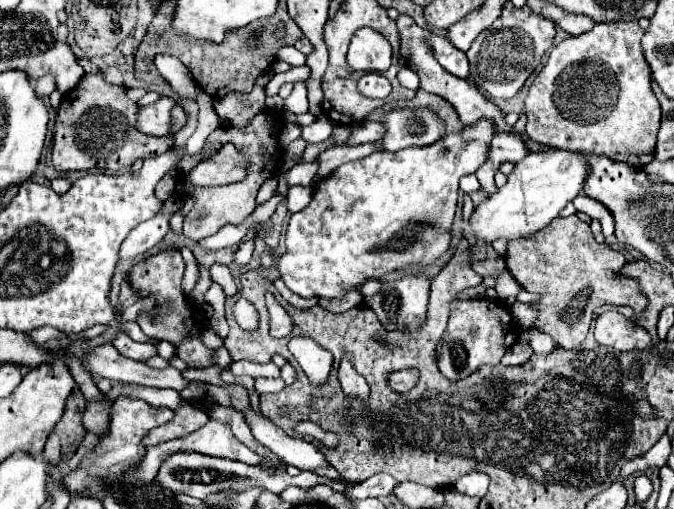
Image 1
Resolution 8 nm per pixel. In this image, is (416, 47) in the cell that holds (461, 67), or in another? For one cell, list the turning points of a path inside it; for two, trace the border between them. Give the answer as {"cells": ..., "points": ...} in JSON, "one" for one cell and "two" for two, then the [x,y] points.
{"cells":"two","points":[[431,32],[431,35],[427,36],[426,41],[429,42],[432,48],[434,59],[448,73],[462,79],[469,78]]}

